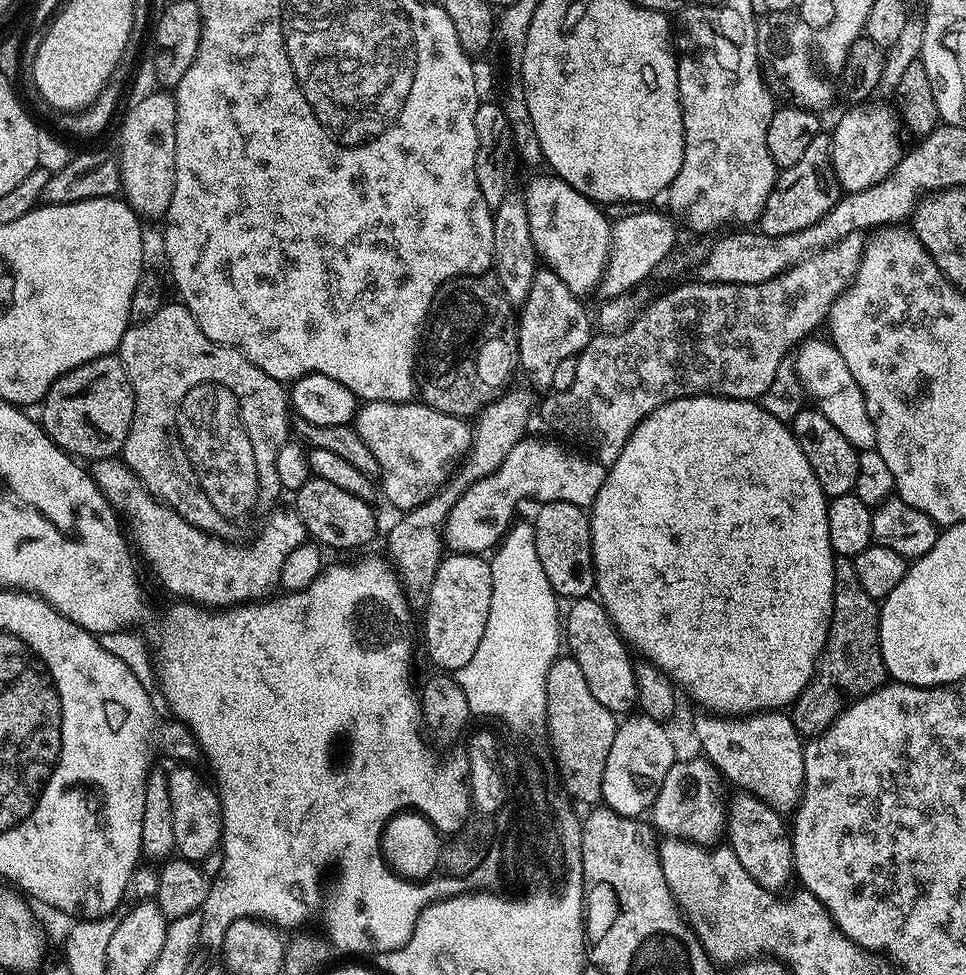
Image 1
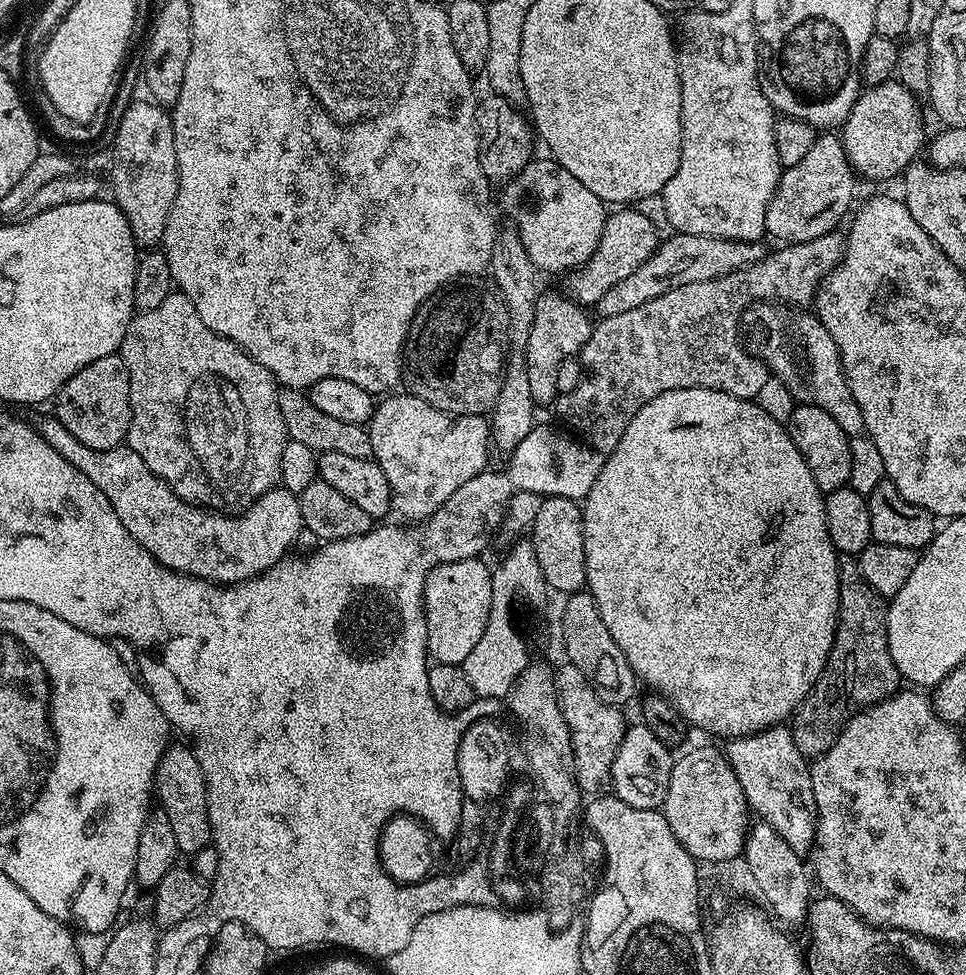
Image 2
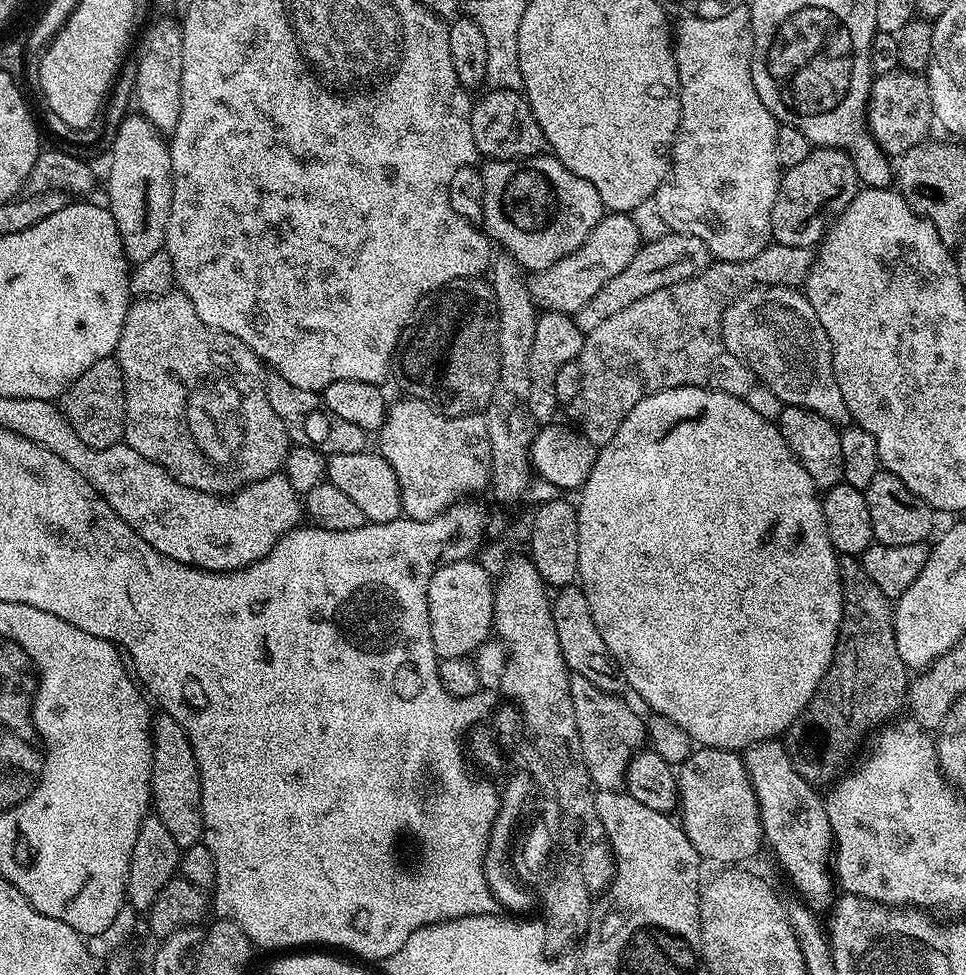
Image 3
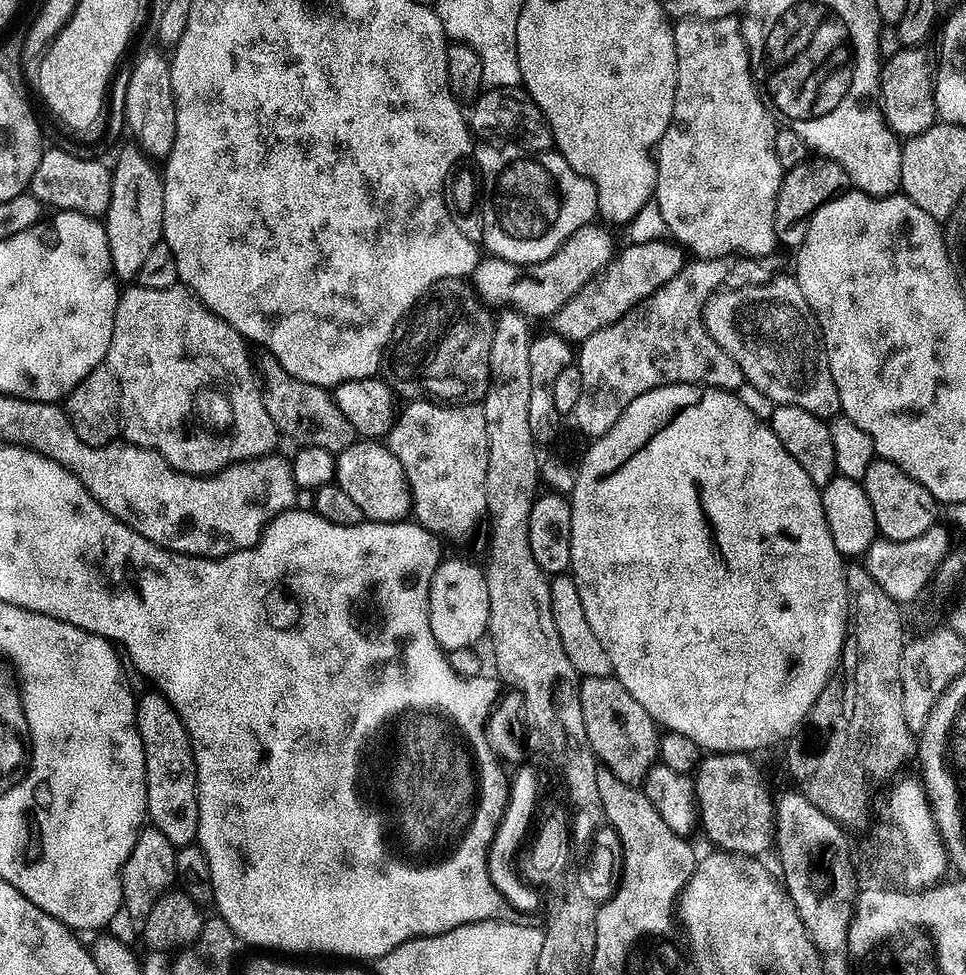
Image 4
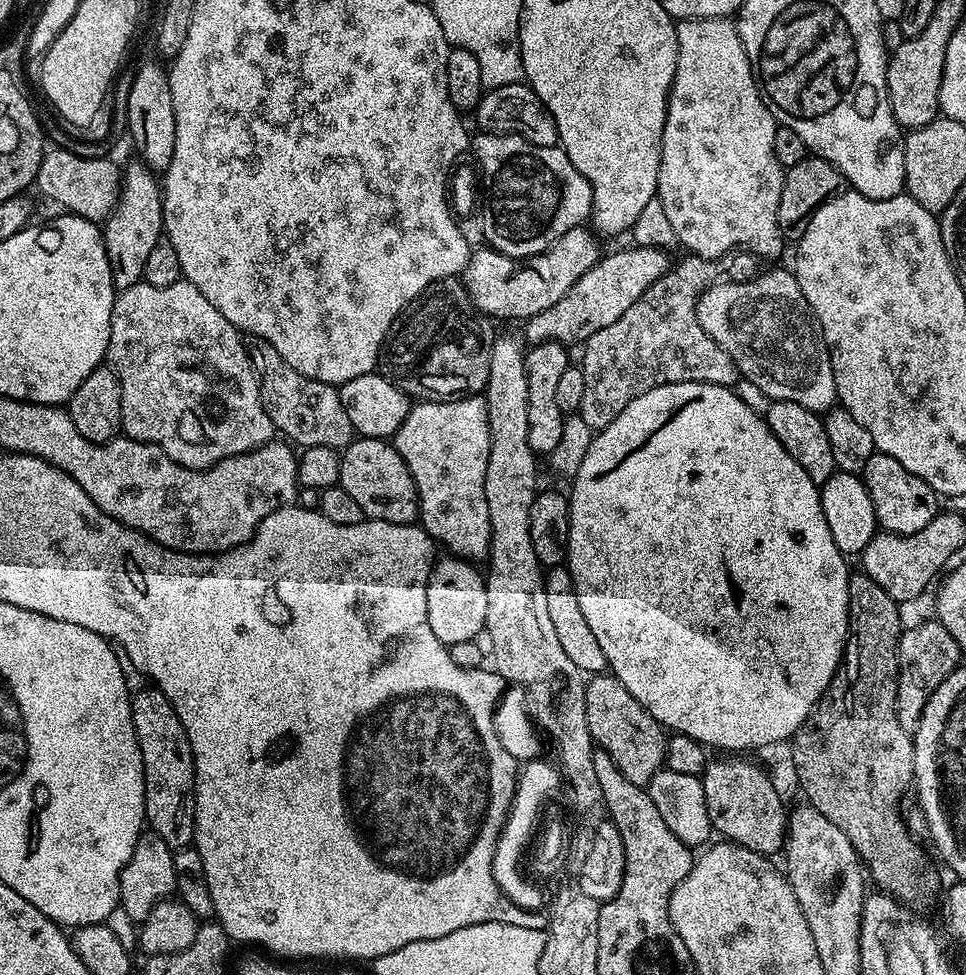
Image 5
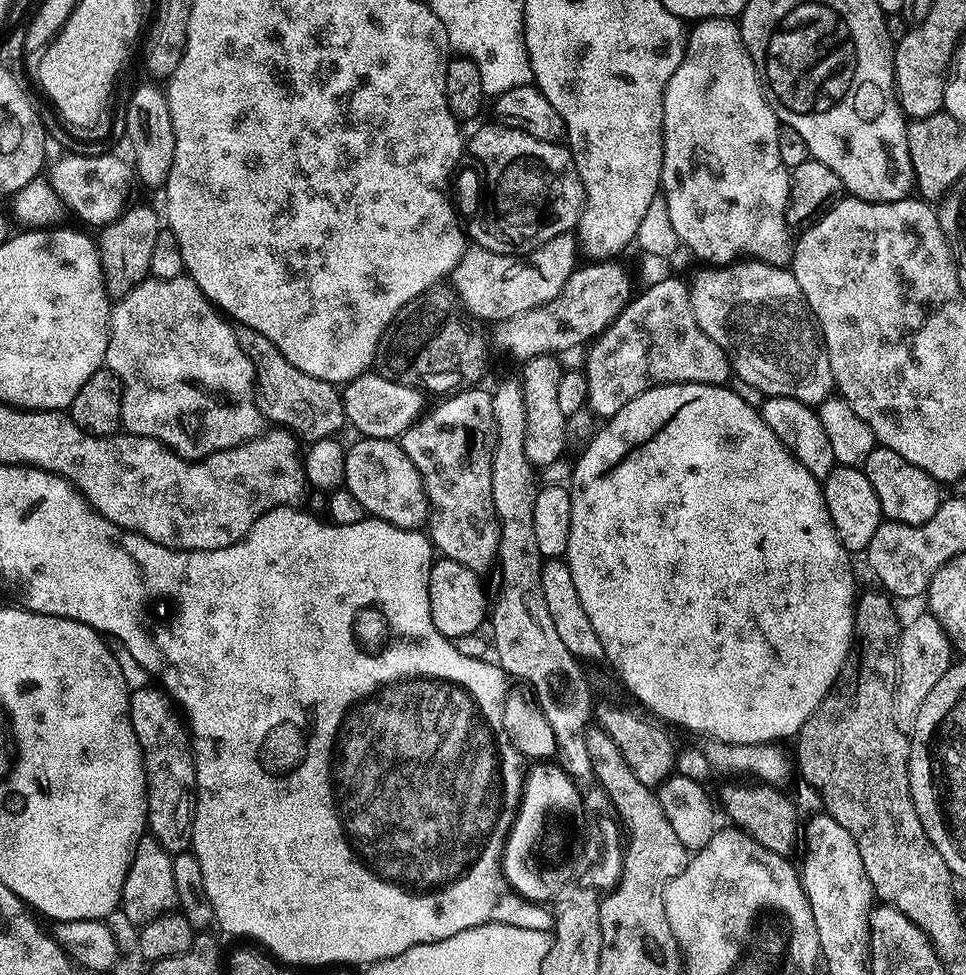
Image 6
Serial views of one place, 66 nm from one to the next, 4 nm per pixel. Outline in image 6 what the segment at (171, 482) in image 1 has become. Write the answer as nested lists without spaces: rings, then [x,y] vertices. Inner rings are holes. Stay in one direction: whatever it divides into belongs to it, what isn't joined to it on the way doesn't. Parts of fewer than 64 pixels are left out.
[[[187,274],[178,278],[166,278],[165,280],[146,279],[138,286],[134,286],[134,290],[130,290],[124,296],[119,297],[111,305],[111,309],[112,321],[108,324],[108,349],[104,363],[119,378],[121,386],[124,387],[120,423],[125,433],[133,436],[149,436],[159,440],[161,444],[168,445],[177,456],[183,457],[184,460],[202,460],[210,454],[244,444],[247,440],[253,440],[254,437],[260,435],[266,421],[260,415],[260,407],[256,405],[254,366],[250,366],[250,358],[246,358],[246,354],[242,354],[237,329],[221,315],[211,300],[205,298],[200,287]]]

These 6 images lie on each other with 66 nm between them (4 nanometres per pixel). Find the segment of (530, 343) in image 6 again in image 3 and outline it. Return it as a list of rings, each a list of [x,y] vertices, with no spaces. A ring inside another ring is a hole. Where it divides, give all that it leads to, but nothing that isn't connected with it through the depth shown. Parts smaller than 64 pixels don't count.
[[[669,230],[664,237],[658,238],[655,247],[660,249],[666,247],[667,244],[668,249],[665,250],[661,260],[644,260],[645,258],[640,256],[630,258],[630,266],[626,266],[626,270],[622,270],[622,274],[610,278],[610,282],[606,282],[606,286],[602,286],[602,290],[598,290],[598,294],[594,294],[594,298],[590,298],[590,302],[586,302],[586,306],[582,306],[582,310],[575,313],[576,325],[587,334],[590,330],[594,330],[594,326],[606,322],[606,318],[611,318],[612,315],[620,313],[621,310],[626,310],[626,306],[638,302],[638,298],[646,298],[646,294],[654,294],[654,290],[674,286],[678,282],[698,275],[702,271],[701,265],[710,256],[706,242],[702,242],[702,238],[694,238],[690,234]]]

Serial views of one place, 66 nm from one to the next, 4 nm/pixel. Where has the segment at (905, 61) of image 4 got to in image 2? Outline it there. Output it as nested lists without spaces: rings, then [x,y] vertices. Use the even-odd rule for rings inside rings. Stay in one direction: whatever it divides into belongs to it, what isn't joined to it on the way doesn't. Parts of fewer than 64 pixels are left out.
[[[895,78],[873,88],[865,87],[861,91],[860,97],[856,99],[850,110],[848,119],[842,125],[844,149],[857,177],[864,179],[865,176],[868,180],[888,180],[891,176],[899,177],[904,169],[919,157],[916,156],[919,152],[921,155],[926,144],[926,136],[924,140],[924,116],[920,113],[920,104],[916,100],[919,100],[917,93],[902,86]]]

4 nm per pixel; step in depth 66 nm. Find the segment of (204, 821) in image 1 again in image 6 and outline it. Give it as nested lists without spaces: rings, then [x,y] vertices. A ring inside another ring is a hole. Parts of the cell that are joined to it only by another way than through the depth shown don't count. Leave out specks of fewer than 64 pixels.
[[[160,686],[134,689],[128,698],[128,722],[134,726],[136,747],[144,758],[144,783],[148,797],[148,823],[151,835],[155,836],[169,854],[187,852],[192,846],[192,817],[196,791],[196,758],[192,751],[189,729],[171,696]]]

